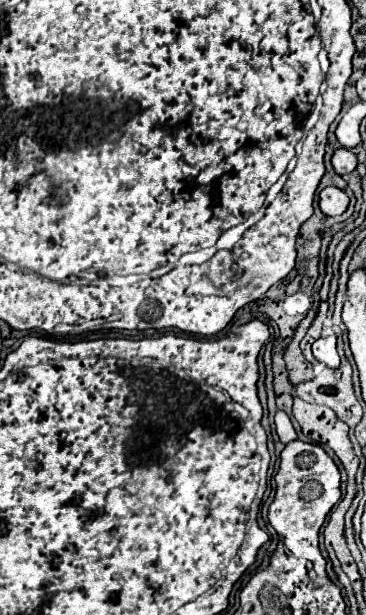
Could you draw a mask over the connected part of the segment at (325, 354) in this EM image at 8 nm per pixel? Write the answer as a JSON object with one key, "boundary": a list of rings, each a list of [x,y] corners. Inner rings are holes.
{"boundary":[[[332,334],[328,338],[318,338],[312,344],[312,352],[314,352],[316,360],[324,362],[330,368],[338,368],[340,366],[340,356],[338,356],[338,350],[336,350],[336,338],[338,336]]]}

